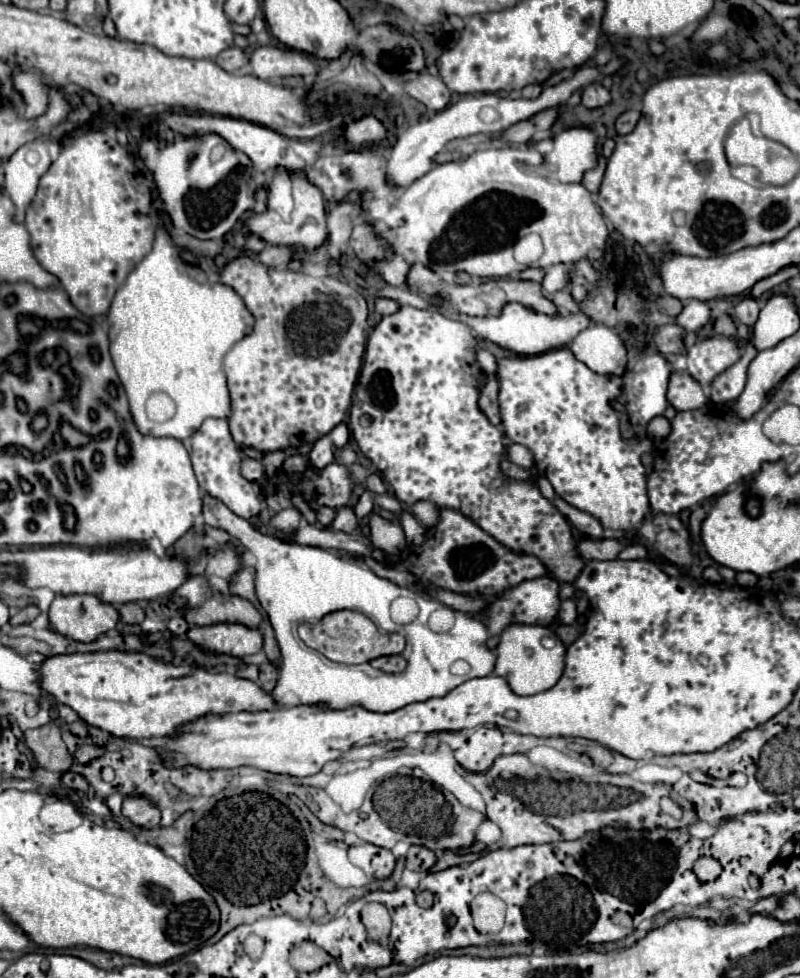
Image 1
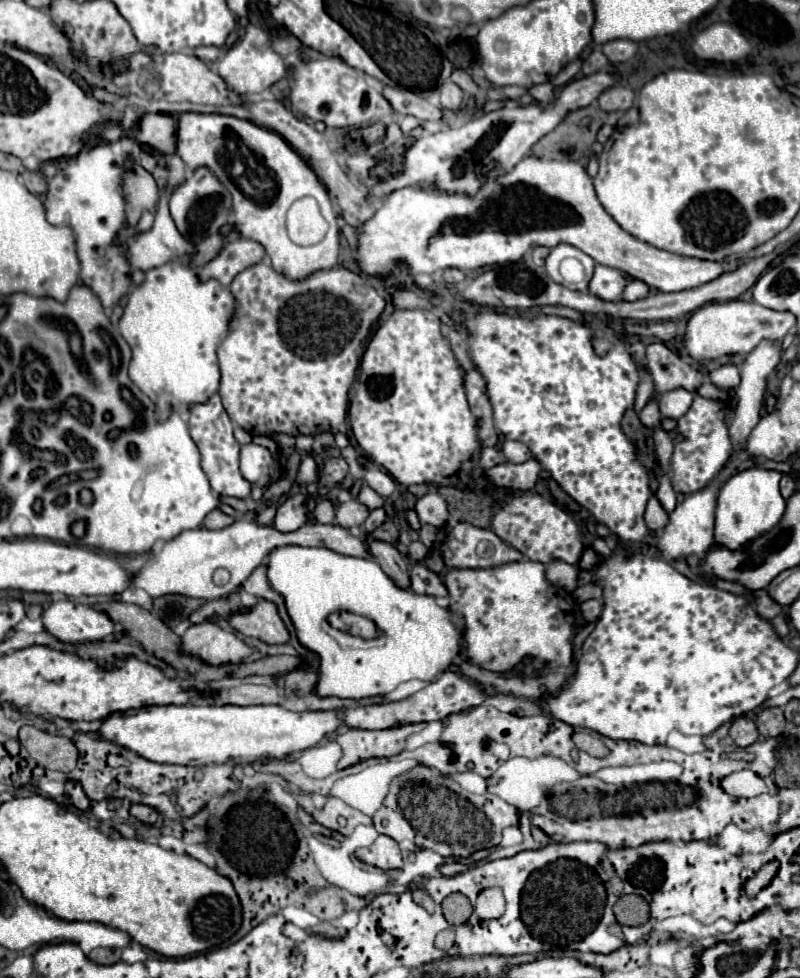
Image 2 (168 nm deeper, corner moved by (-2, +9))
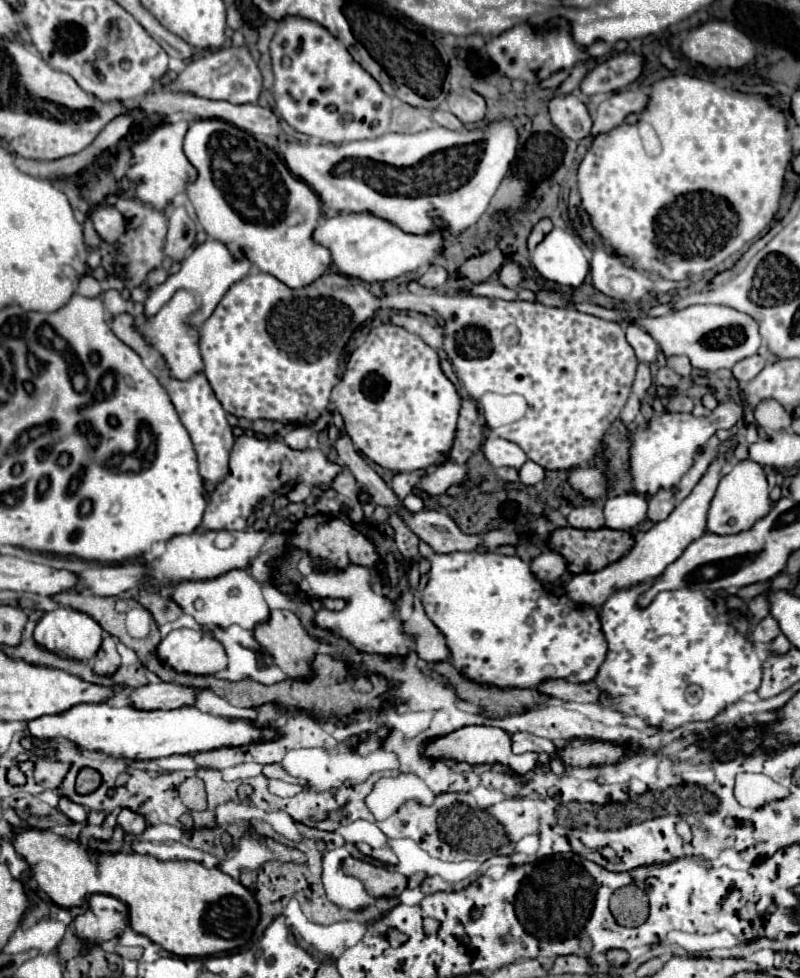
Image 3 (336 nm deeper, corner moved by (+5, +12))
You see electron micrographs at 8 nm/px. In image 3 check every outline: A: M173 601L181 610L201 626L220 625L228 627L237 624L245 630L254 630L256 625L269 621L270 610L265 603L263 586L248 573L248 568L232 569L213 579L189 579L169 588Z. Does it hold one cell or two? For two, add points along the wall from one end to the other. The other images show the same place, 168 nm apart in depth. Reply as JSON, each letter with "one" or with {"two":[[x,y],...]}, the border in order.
{"A":"one"}

